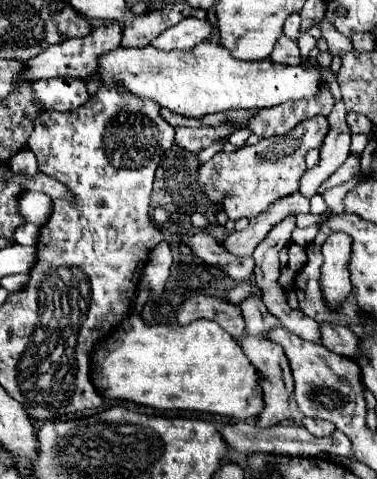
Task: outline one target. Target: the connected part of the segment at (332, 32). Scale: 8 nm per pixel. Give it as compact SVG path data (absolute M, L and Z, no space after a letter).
M326 17L320 21L320 29L322 29L322 37L328 43L328 51L334 57L330 69L336 73L340 69L342 55L348 53L348 51L352 51L352 39L350 37L342 37L340 33L336 33L336 29L332 29L332 25L328 25L328 19Z

